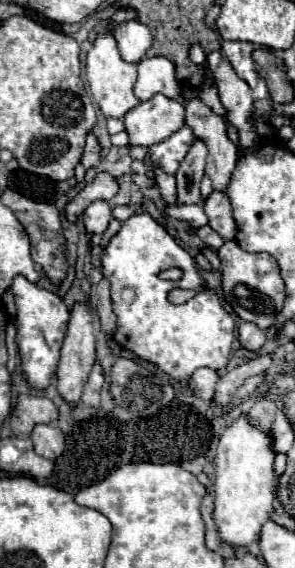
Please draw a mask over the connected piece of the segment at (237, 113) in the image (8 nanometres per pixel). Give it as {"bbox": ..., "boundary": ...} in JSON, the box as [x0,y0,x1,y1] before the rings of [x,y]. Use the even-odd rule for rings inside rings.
{"bbox":[207,52,259,156],"boundary":[[[211,52],[207,60],[209,60],[209,66],[211,66],[213,78],[217,82],[217,88],[219,88],[221,104],[229,112],[227,118],[239,130],[239,138],[241,138],[239,156],[243,156],[249,150],[253,150],[259,142],[259,138],[253,130],[253,124],[251,124],[251,116],[253,116],[253,110],[255,110],[251,90],[249,90],[247,82],[243,82],[233,72],[229,60],[221,52]]]}

